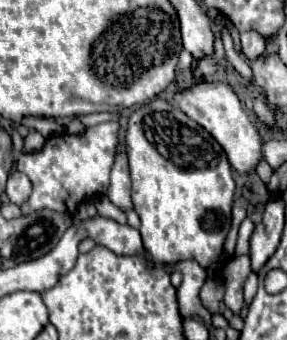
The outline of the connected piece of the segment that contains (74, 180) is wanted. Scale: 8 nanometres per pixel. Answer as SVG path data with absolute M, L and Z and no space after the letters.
M100 123L88 127L82 135L52 135L44 147L36 153L22 153L16 161L16 169L26 173L32 181L32 195L20 205L22 213L34 213L40 209L54 209L74 215L76 207L88 197L104 195L110 187L110 169L118 145L118 123Z

